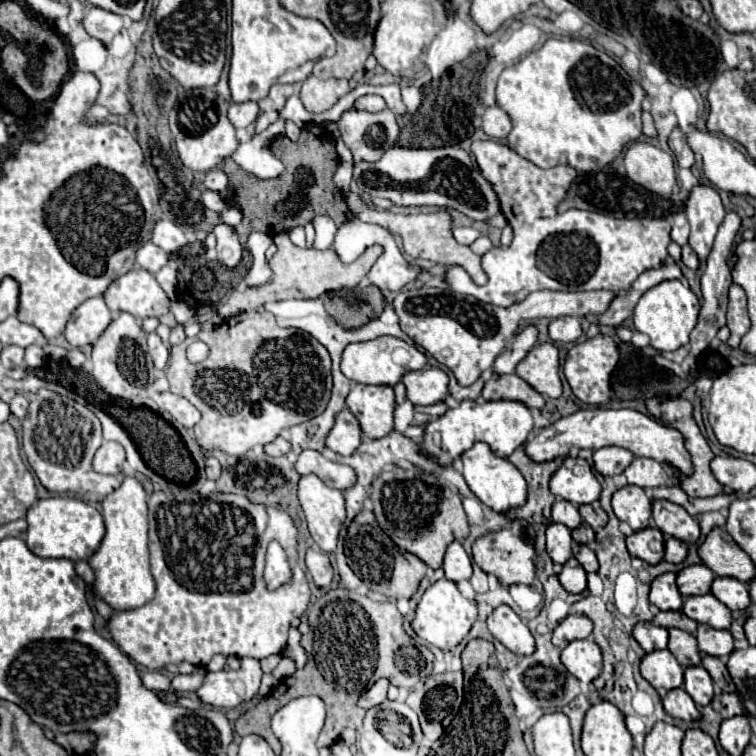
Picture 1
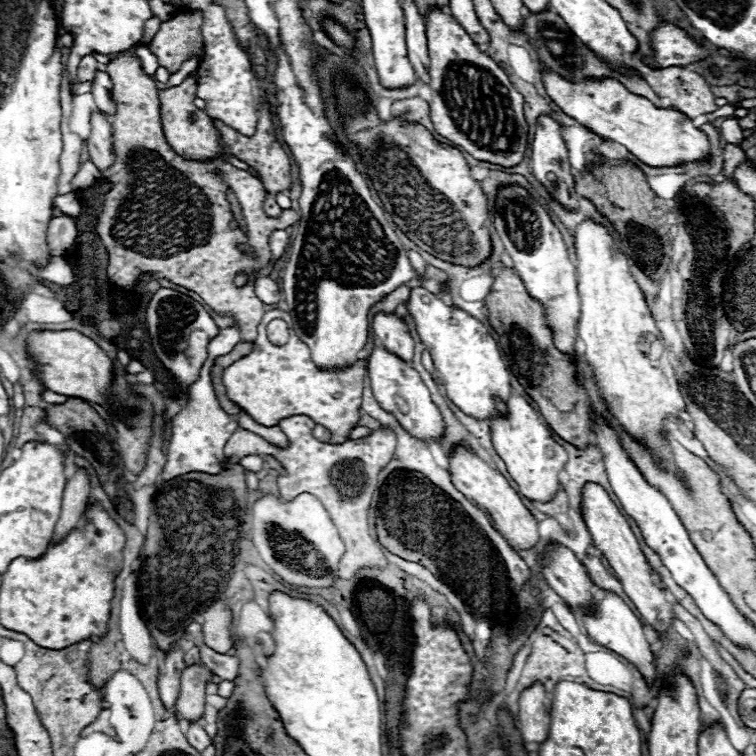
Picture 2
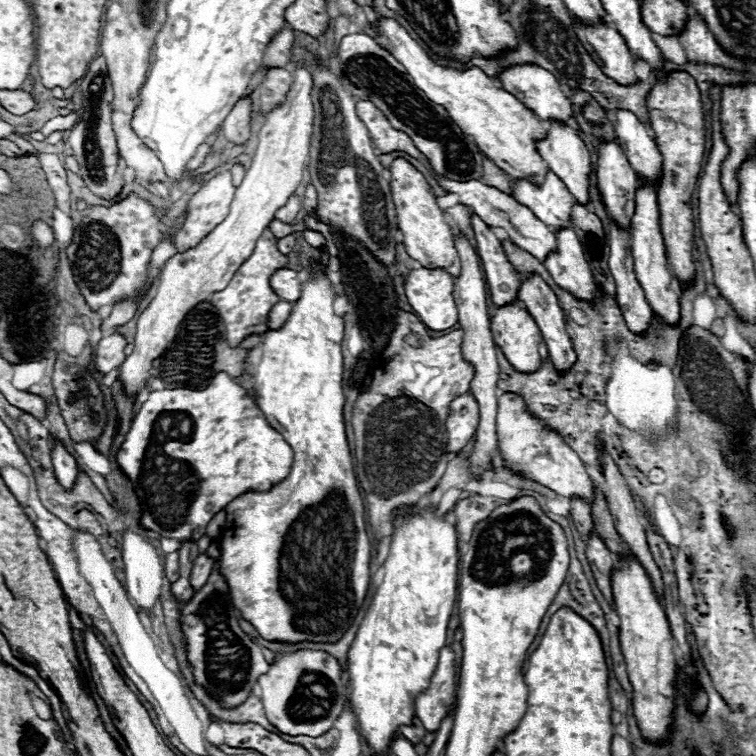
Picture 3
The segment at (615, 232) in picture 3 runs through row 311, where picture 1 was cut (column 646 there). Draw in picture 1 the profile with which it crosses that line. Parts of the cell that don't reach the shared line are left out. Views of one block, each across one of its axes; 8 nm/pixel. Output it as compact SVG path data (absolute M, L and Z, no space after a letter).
M636 622L634 626L634 640L646 650L660 650L668 644L668 630L662 626L654 626L652 622Z

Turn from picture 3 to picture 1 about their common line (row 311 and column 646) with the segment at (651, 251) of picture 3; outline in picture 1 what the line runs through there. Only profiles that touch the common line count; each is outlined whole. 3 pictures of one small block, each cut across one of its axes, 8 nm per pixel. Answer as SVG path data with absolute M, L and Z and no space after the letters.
M654 650L642 656L640 674L658 690L666 692L682 686L684 668L668 650Z

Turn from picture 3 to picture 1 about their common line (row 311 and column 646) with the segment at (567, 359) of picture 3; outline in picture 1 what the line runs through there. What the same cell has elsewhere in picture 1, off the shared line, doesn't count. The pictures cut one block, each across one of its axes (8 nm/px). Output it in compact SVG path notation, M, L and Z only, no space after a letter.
M642 528L626 538L628 552L646 564L658 564L664 556L664 536L658 528Z

